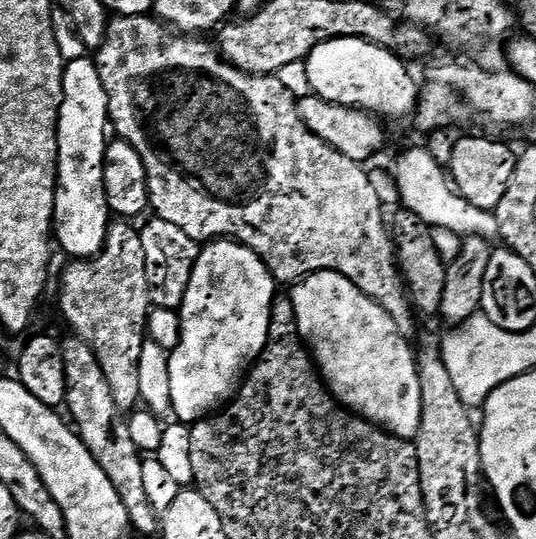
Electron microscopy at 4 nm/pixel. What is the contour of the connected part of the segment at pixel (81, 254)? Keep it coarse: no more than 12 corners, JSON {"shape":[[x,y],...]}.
{"shape":[[65,64],[52,229],[73,260],[108,241],[108,98]]}

